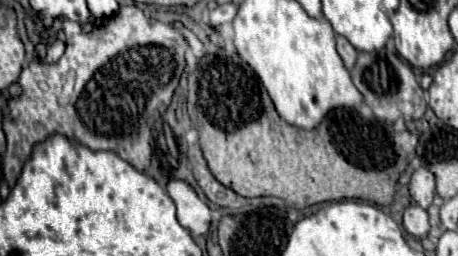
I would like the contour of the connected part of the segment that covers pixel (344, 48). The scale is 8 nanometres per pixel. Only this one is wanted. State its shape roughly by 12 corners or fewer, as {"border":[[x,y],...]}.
{"border":[[338,36],[338,52],[346,68],[356,62],[358,50]]}

